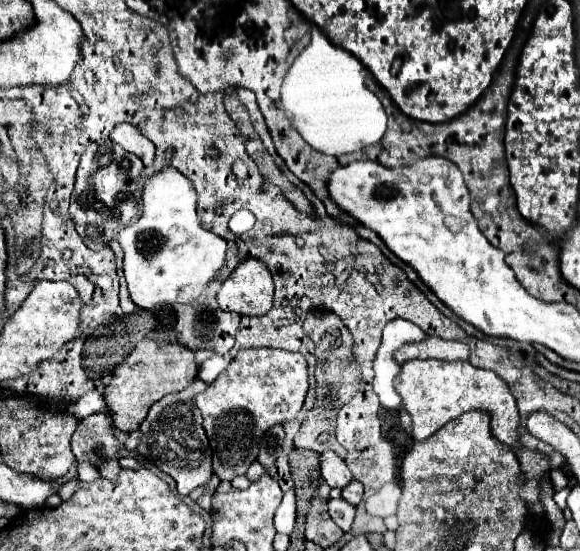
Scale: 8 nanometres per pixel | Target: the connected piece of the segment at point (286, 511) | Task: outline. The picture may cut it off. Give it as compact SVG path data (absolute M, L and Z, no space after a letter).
M289 490L289 492L285 492L285 496L275 512L275 528L277 528L277 532L291 534L293 526L295 526L295 492Z

